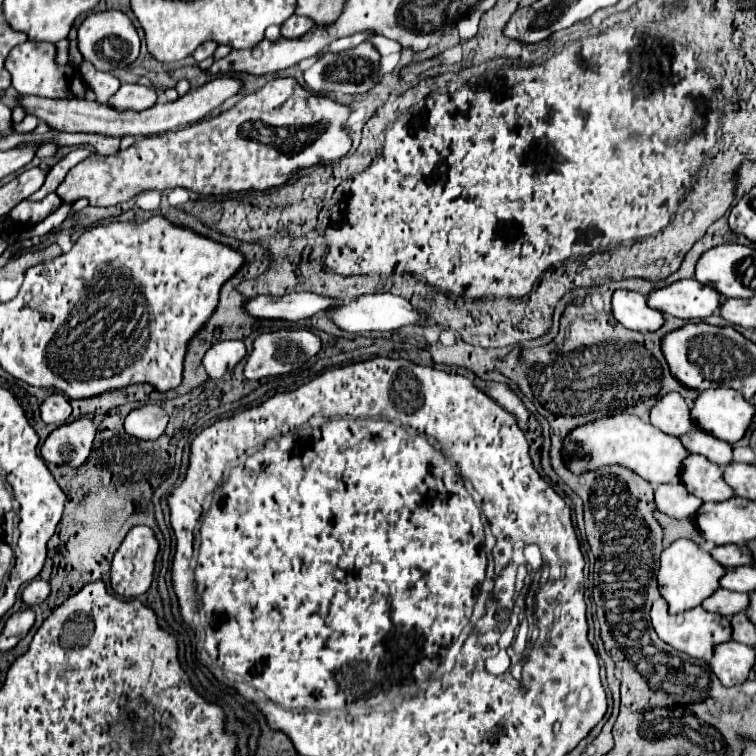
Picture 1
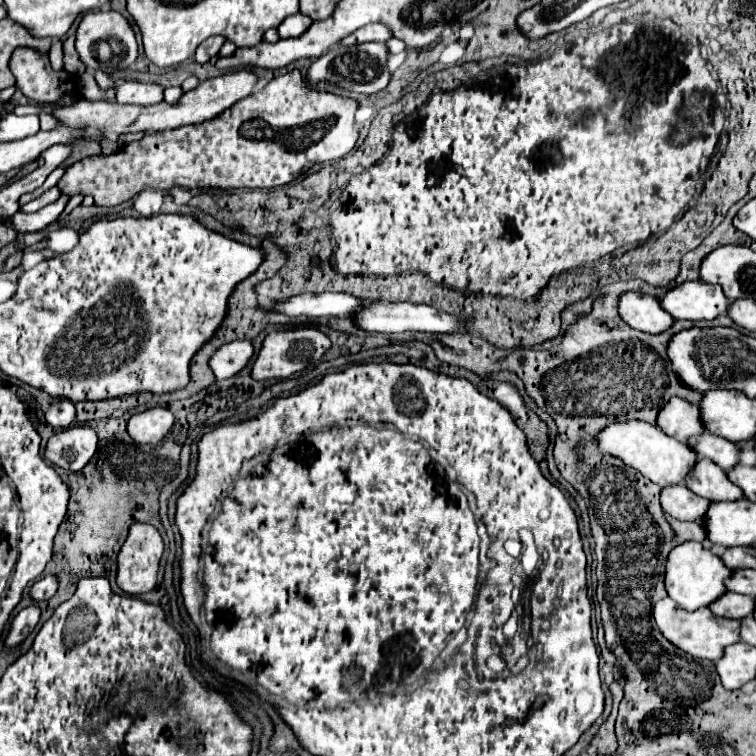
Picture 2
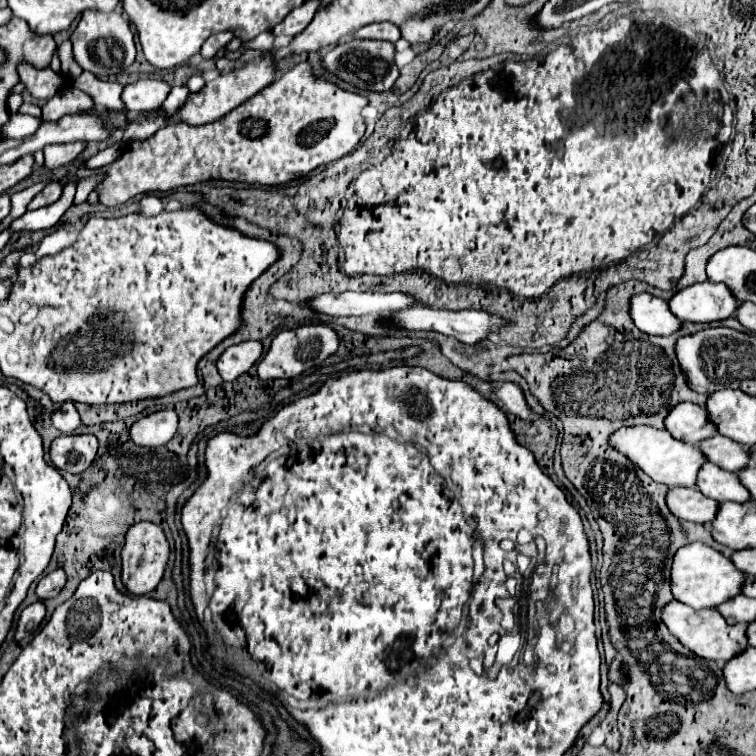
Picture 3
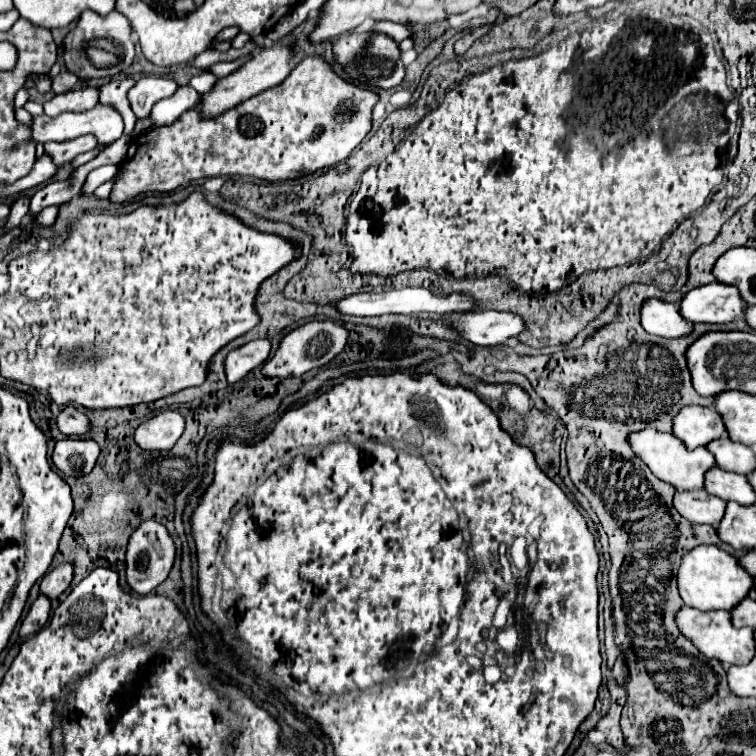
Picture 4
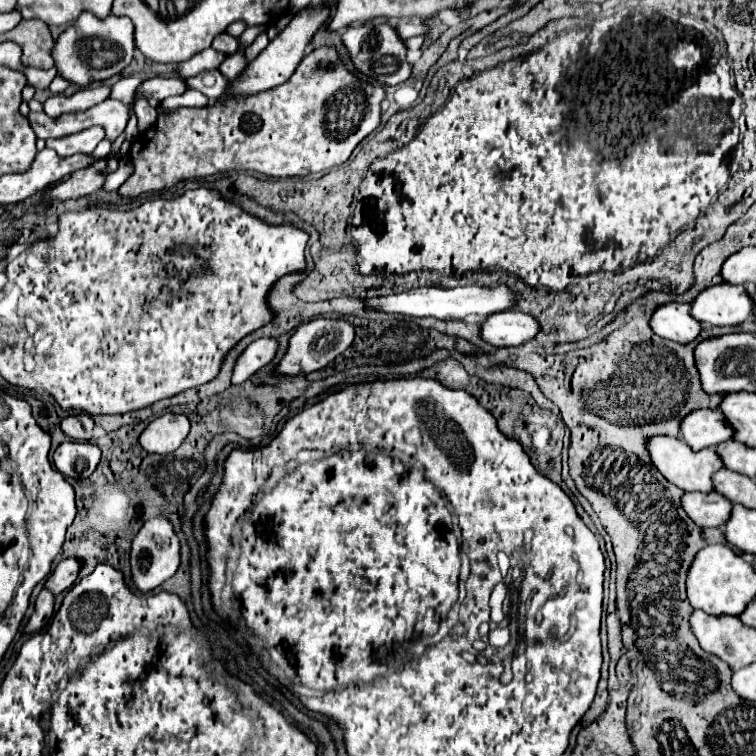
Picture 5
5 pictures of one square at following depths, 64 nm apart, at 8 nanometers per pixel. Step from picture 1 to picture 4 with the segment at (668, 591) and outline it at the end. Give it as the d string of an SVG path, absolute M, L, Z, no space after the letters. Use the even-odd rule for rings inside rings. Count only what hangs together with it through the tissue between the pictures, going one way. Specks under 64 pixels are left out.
M700 544L682 556L676 580L684 604L698 610L730 610L748 596L750 588L754 588L754 578L742 566L738 566L734 556L720 550L718 546L706 544Z

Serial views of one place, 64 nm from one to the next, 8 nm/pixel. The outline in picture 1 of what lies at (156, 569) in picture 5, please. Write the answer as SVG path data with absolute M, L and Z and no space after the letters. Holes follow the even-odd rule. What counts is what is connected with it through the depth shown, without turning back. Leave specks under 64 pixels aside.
M134 526L112 558L110 586L118 596L136 598L152 584L158 540L148 526Z

